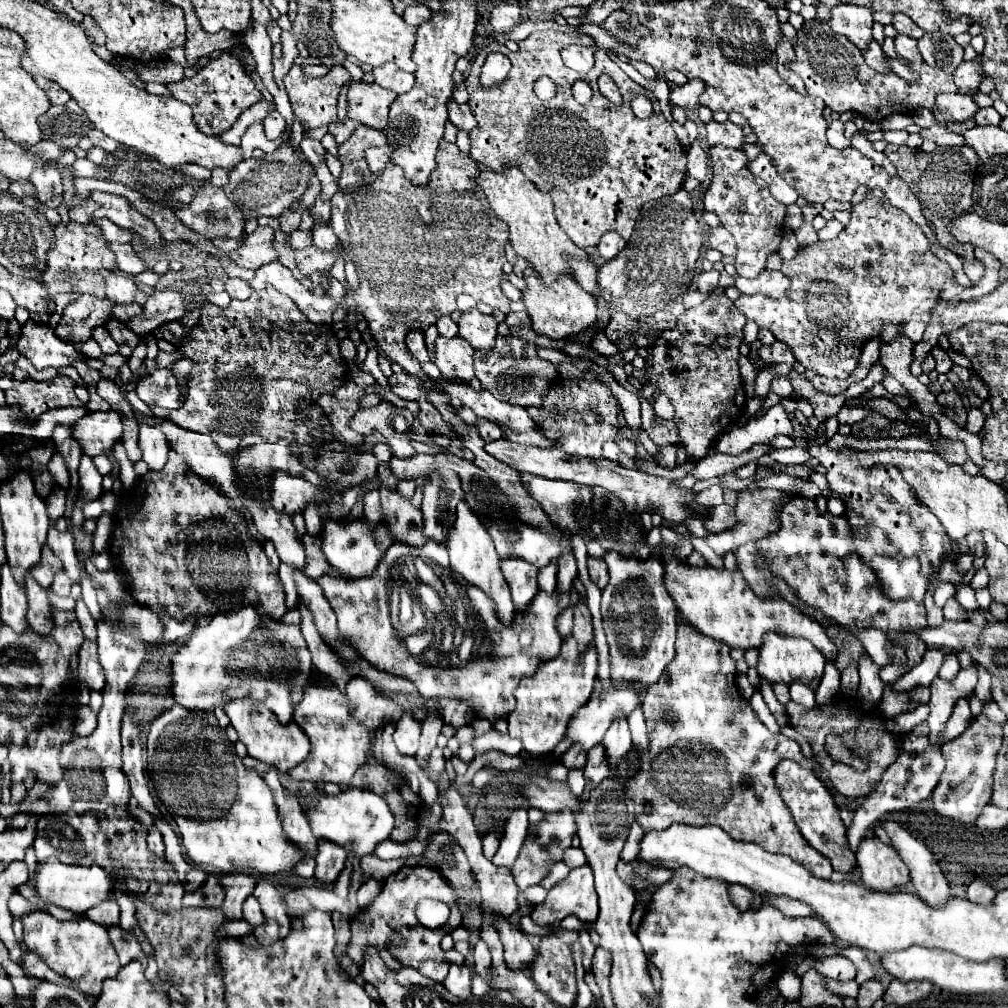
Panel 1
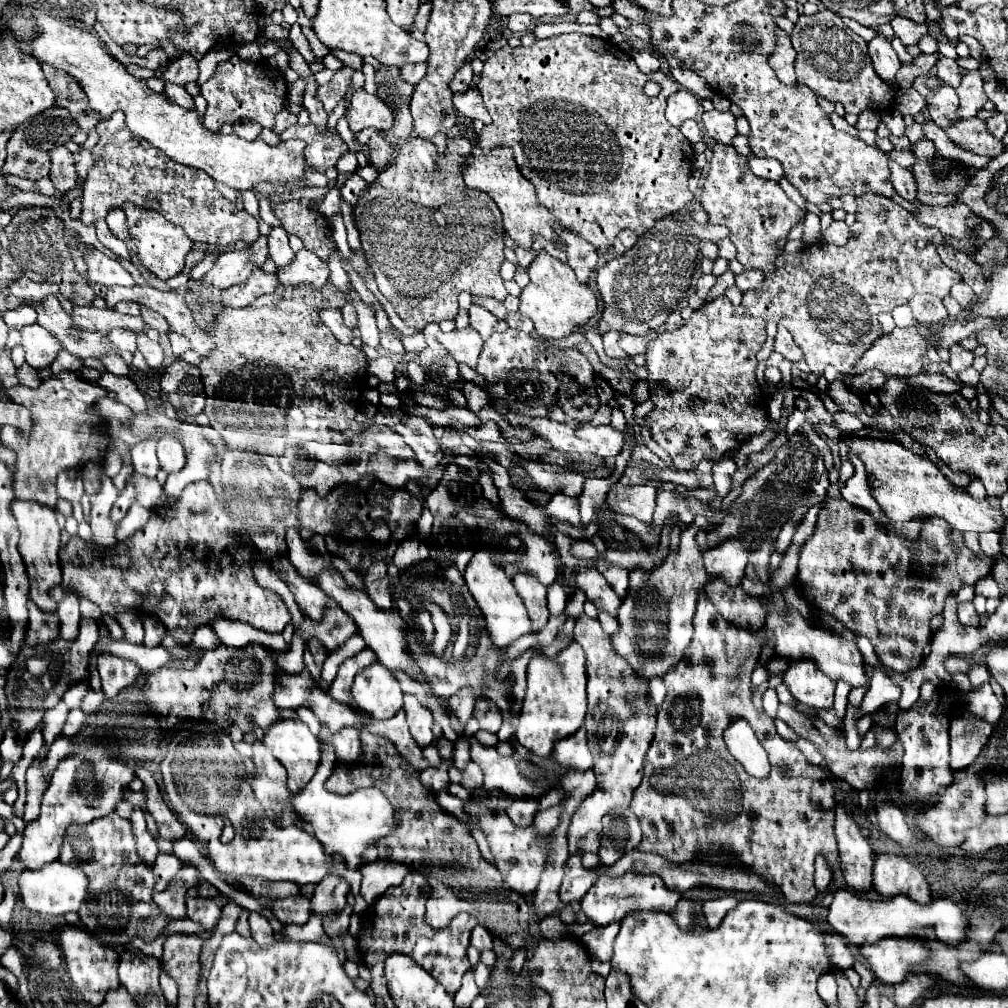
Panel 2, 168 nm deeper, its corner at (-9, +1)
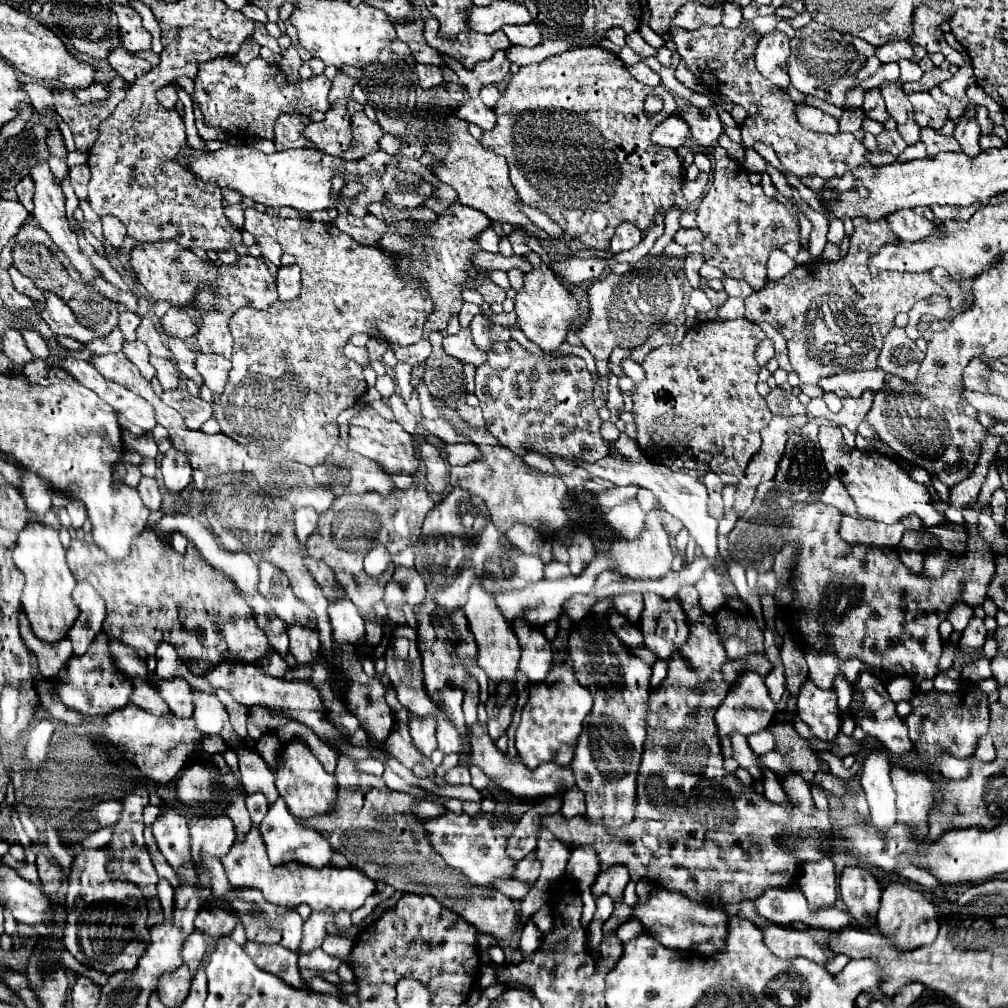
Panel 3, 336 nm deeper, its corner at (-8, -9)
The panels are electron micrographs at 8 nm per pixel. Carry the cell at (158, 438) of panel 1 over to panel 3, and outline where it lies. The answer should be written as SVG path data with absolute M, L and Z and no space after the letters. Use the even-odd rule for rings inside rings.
M171 447L161 459L161 473L165 479L165 489L171 493L181 493L191 483L193 467L189 465L185 453Z

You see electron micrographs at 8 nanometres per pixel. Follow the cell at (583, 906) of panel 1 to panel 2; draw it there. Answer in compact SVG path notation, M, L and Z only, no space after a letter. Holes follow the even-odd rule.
M626 873L622 877L598 877L598 883L590 887L590 891L582 897L584 915L594 921L596 925L608 925L612 921L622 921L632 911L664 911L670 913L678 903L680 893L670 891L664 881L656 875L640 875L640 873Z

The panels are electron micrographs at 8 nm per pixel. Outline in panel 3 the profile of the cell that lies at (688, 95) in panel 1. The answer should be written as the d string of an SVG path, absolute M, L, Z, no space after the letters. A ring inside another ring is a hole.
M671 115L655 127L655 131L651 133L651 141L657 147L679 149L685 143L687 135L689 135L689 127L685 125L685 121L679 115Z

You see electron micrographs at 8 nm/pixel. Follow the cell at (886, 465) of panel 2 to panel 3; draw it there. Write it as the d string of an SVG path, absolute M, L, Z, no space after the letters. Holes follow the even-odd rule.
M822 426L819 429L819 443L823 449L823 461L829 475L837 477L847 487L847 493L851 495L859 515L865 517L869 515L875 521L883 523L895 523L909 513L917 513L927 527L943 525L945 519L931 507L931 495L927 487L913 481L903 471L903 467L899 467L899 463L893 461L891 457L881 455L877 451L859 451L845 447L841 429L837 427Z

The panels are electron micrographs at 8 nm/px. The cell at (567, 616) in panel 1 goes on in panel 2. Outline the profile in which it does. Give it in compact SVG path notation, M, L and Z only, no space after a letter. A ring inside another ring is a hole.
M484 545L482 549L478 549L472 555L470 563L466 565L464 579L468 583L470 593L474 595L476 603L480 605L480 609L486 617L486 627L488 627L488 631L490 631L490 635L498 647L508 647L520 635L532 633L532 623L530 623L530 617L526 615L526 607L522 603L520 595L514 591L512 579L504 573L504 569L500 565L494 563L492 549L488 545Z

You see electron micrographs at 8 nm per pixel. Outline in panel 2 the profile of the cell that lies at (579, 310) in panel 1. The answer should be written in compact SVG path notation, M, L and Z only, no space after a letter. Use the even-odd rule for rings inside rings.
M540 251L536 255L532 265L528 267L528 275L530 283L522 289L520 295L520 313L534 321L536 333L544 339L566 339L574 331L580 331L598 313L598 299L592 289L576 279L574 269L568 263L558 261L546 251Z

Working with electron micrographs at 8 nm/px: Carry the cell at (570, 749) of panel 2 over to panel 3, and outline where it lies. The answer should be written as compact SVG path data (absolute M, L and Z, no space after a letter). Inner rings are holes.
M475 723L471 729L471 749L475 751L475 755L471 755L471 763L477 765L493 783L497 783L507 795L511 795L513 799L535 799L535 797L549 797L553 795L561 785L563 787L573 787L575 785L575 777L573 771L569 767L559 767L555 763L545 763L539 765L535 771L527 769L525 763L521 761L513 761L507 753L499 751L495 741L489 737L487 727L481 723Z

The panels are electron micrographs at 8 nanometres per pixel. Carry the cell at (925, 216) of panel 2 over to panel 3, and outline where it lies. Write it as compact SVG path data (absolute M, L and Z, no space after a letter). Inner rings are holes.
M899 209L889 217L885 217L885 221L901 241L921 241L933 231L937 231L937 223L927 221L923 215L917 215L913 209Z

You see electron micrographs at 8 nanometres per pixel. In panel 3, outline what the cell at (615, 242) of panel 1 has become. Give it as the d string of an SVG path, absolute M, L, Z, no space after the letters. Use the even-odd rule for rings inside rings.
M629 221L621 223L617 229L615 229L615 235L611 239L611 253L621 253L621 251L629 251L633 249L635 245L639 245L639 241L643 239L643 233Z

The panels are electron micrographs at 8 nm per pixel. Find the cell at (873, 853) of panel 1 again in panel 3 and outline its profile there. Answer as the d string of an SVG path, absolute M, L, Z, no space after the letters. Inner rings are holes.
M891 883L883 891L881 907L877 913L877 927L881 933L891 937L897 949L917 949L921 945L929 945L937 937L939 921L933 905L915 889L909 889L901 883Z

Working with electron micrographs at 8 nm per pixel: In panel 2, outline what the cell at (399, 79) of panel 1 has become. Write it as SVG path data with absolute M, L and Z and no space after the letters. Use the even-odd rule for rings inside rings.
M426 63L420 65L406 65L400 69L400 77L412 85L416 85L426 75Z

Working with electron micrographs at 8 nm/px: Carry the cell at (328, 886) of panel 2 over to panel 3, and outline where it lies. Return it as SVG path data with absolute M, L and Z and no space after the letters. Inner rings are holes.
M313 911L311 917L303 925L303 939L297 949L297 955L311 953L313 949L321 947L323 937L327 935L327 927L333 925L333 911Z

